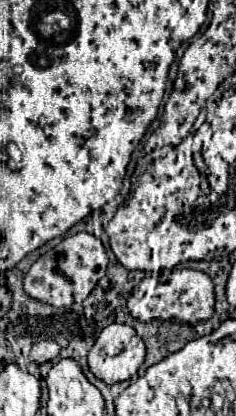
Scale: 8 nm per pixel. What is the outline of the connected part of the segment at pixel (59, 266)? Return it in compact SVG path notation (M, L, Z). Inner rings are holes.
M77 233L71 237L65 237L59 245L49 249L45 255L41 255L25 275L25 293L33 299L39 299L43 303L49 303L53 307L67 307L73 303L81 303L87 299L87 295L93 291L97 281L105 275L107 269L107 253L101 243L91 233Z

